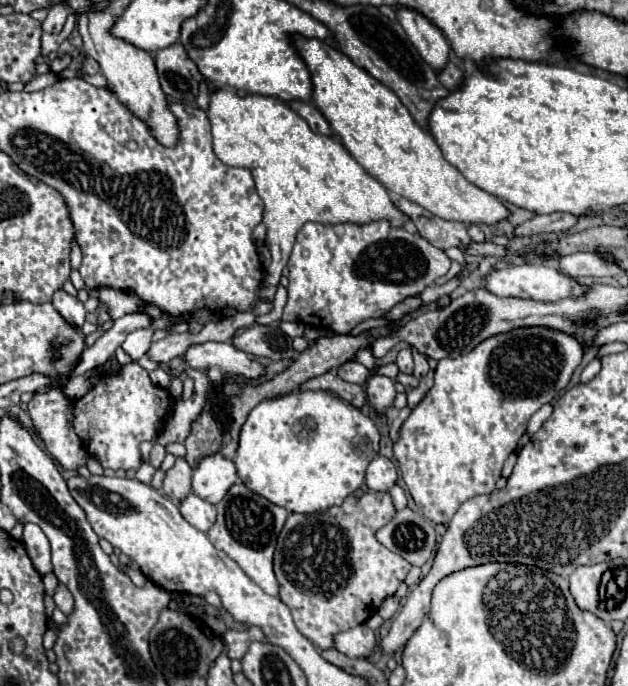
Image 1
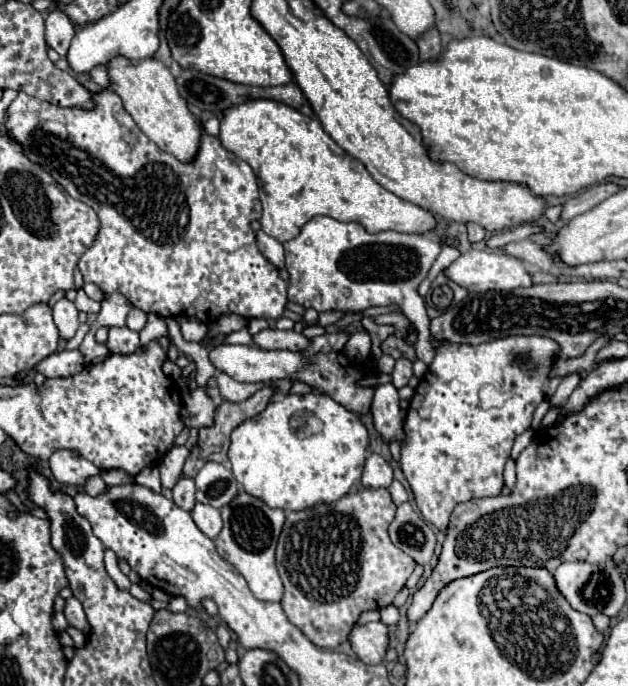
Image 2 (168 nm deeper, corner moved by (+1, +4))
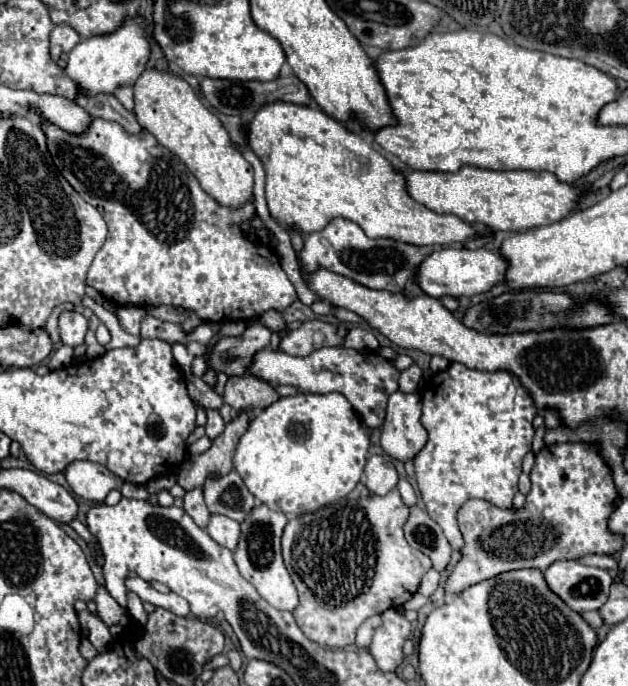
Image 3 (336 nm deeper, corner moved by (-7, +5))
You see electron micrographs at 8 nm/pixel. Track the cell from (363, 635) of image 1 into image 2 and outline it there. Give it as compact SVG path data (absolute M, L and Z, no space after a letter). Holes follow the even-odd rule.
M369 622L367 626L355 626L349 638L353 652L365 664L381 664L389 646L389 626L379 622Z

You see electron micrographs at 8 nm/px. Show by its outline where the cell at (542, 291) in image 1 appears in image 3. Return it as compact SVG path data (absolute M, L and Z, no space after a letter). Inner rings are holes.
M453 247L435 249L431 257L427 257L421 263L417 283L431 297L443 297L443 295L471 297L471 295L487 293L497 283L505 281L507 267L509 267L507 259L501 253L489 249L453 249Z

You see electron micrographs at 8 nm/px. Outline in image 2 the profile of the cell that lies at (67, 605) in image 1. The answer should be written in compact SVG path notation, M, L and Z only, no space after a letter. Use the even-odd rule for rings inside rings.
M69 598L69 600L65 602L65 610L63 610L63 614L65 614L65 618L67 618L67 624L69 624L69 626L73 626L73 628L81 630L83 634L87 634L87 632L89 632L87 616L85 616L83 606L81 606L81 602L79 602L77 598Z

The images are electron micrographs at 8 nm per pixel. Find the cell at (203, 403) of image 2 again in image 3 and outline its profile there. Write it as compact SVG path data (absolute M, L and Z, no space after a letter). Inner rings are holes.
M207 409L207 425L205 425L207 437L209 437L209 439L215 439L219 433L223 433L223 429L225 429L225 421L221 419L219 411Z

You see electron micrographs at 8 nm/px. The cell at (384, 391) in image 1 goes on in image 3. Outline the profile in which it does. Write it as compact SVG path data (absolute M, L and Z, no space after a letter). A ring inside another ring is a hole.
M395 391L387 401L387 415L381 427L381 447L399 461L413 459L427 443L421 421L421 399L415 393Z

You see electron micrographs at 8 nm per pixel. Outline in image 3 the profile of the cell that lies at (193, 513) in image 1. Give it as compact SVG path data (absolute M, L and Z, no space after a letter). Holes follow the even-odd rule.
M215 513L215 515L209 517L209 525L207 525L205 531L207 531L219 545L223 545L223 547L227 547L227 549L231 549L231 551L237 547L237 539L239 539L239 533L241 533L237 521L231 521L229 517L223 517L223 515L219 515L219 513Z

